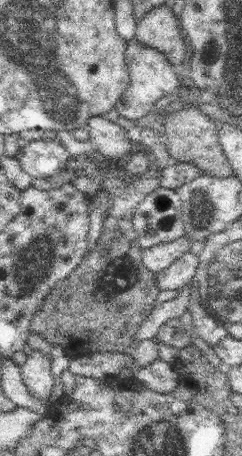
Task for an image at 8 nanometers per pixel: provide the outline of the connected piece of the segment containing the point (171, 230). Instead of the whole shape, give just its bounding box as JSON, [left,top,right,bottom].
[131,188,183,252]

